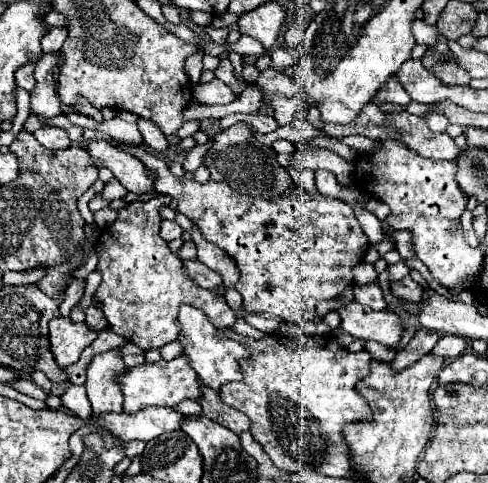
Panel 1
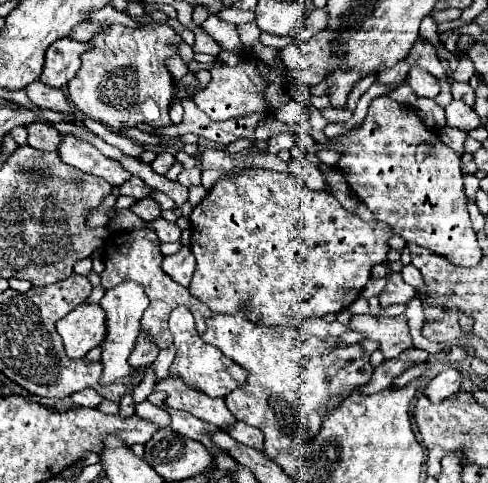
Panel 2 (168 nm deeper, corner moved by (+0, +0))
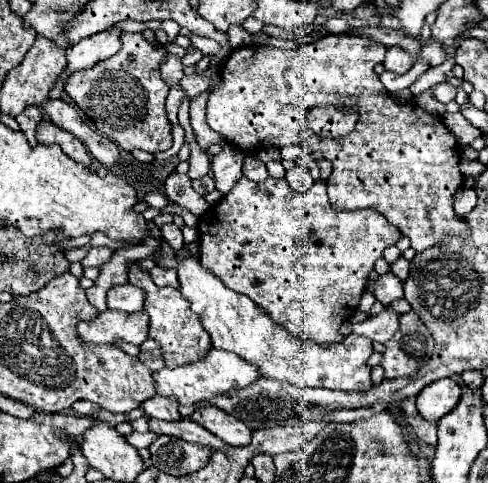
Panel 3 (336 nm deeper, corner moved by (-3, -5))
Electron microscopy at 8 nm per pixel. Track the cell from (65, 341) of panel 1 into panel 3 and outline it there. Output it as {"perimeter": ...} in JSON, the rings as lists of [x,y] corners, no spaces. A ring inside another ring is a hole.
{"perimeter":[[[106,310],[92,322],[80,322],[78,334],[90,344],[118,344],[130,342],[140,346],[148,336],[146,312],[134,312],[134,316],[118,310]]]}

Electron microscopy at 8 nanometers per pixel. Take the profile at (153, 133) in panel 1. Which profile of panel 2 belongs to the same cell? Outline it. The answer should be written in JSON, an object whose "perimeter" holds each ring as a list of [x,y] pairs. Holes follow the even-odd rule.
{"perimeter":[[[157,153],[157,157],[155,157],[155,161],[151,163],[151,167],[153,167],[153,171],[165,175],[165,173],[169,171],[169,167],[171,167],[173,161],[175,161],[175,157],[173,157],[171,153]]]}

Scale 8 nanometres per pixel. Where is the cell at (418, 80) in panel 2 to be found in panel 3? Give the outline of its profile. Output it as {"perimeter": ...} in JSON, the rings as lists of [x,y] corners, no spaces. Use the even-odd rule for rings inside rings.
{"perimeter":[[[442,82],[442,84],[434,86],[432,90],[434,90],[434,96],[436,96],[436,100],[438,100],[438,102],[442,102],[442,104],[448,104],[448,102],[452,102],[452,100],[456,98],[456,94],[458,94],[458,90],[456,90],[454,86],[450,86],[448,82]]]}

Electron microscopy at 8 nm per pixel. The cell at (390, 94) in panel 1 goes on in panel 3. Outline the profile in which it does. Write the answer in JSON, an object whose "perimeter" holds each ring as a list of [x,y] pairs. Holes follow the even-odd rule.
{"perimeter":[[[390,46],[386,48],[386,58],[384,58],[384,68],[396,74],[404,74],[413,67],[413,59],[406,54],[400,46]]]}

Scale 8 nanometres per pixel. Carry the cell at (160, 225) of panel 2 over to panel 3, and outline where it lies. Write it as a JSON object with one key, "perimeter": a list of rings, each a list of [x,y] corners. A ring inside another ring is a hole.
{"perimeter":[[[166,224],[166,226],[162,226],[162,236],[164,236],[164,240],[166,240],[174,250],[180,250],[180,248],[184,246],[182,230],[180,230],[176,224]]]}

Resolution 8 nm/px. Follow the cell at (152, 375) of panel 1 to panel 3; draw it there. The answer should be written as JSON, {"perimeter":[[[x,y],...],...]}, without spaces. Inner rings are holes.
{"perimeter":[[[200,408],[192,414],[192,420],[204,426],[208,432],[224,440],[228,446],[246,446],[250,444],[252,430],[236,420],[234,416],[218,410],[218,408]]]}

